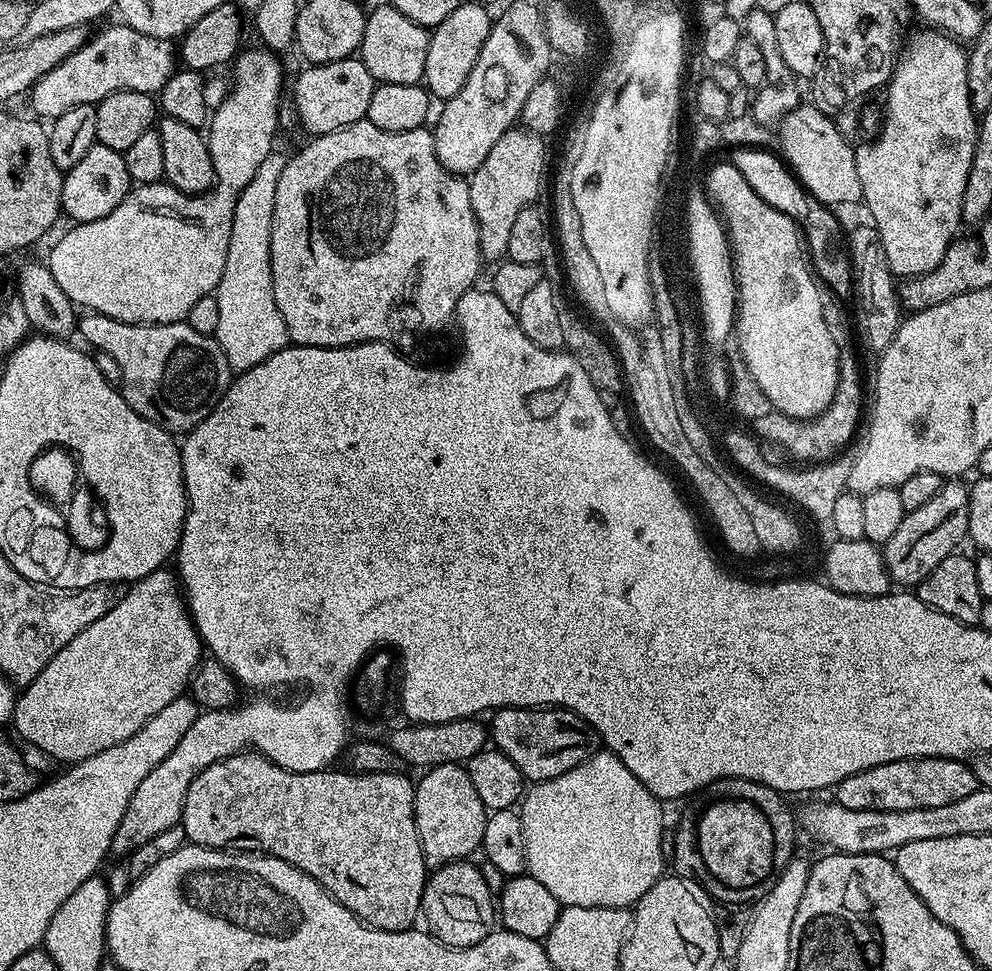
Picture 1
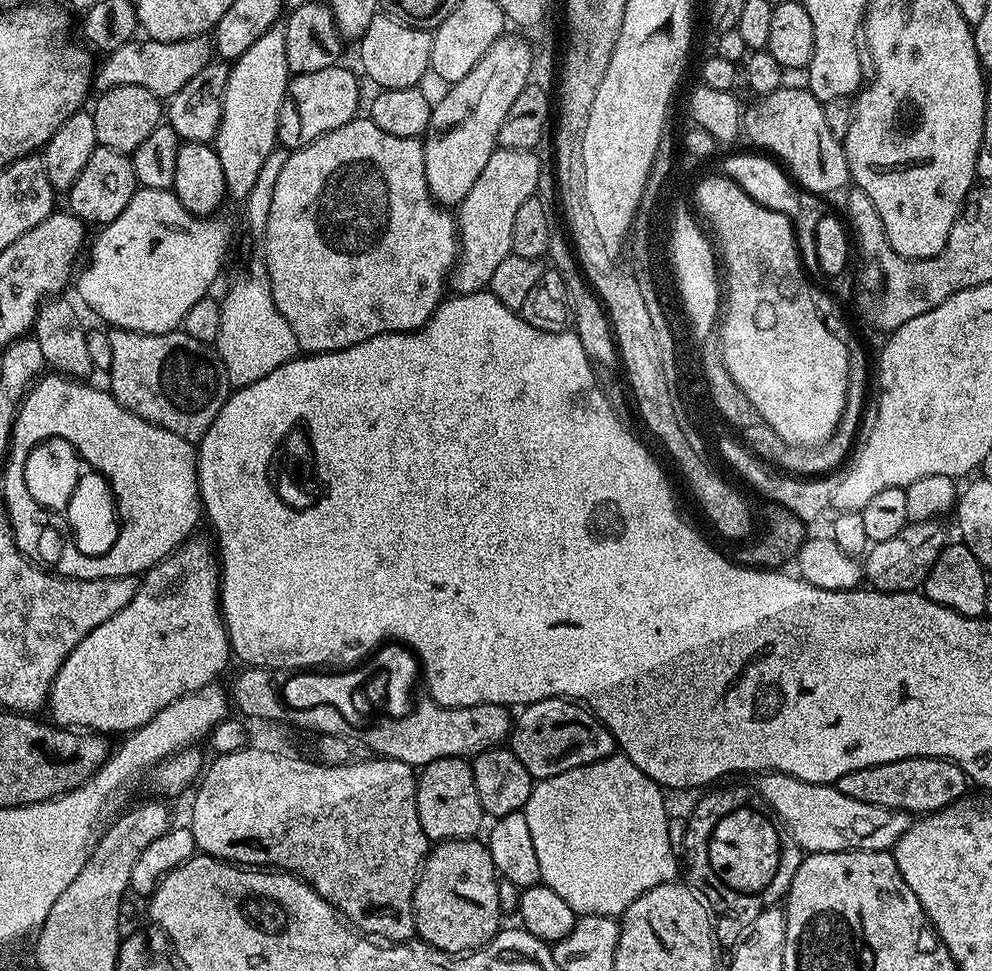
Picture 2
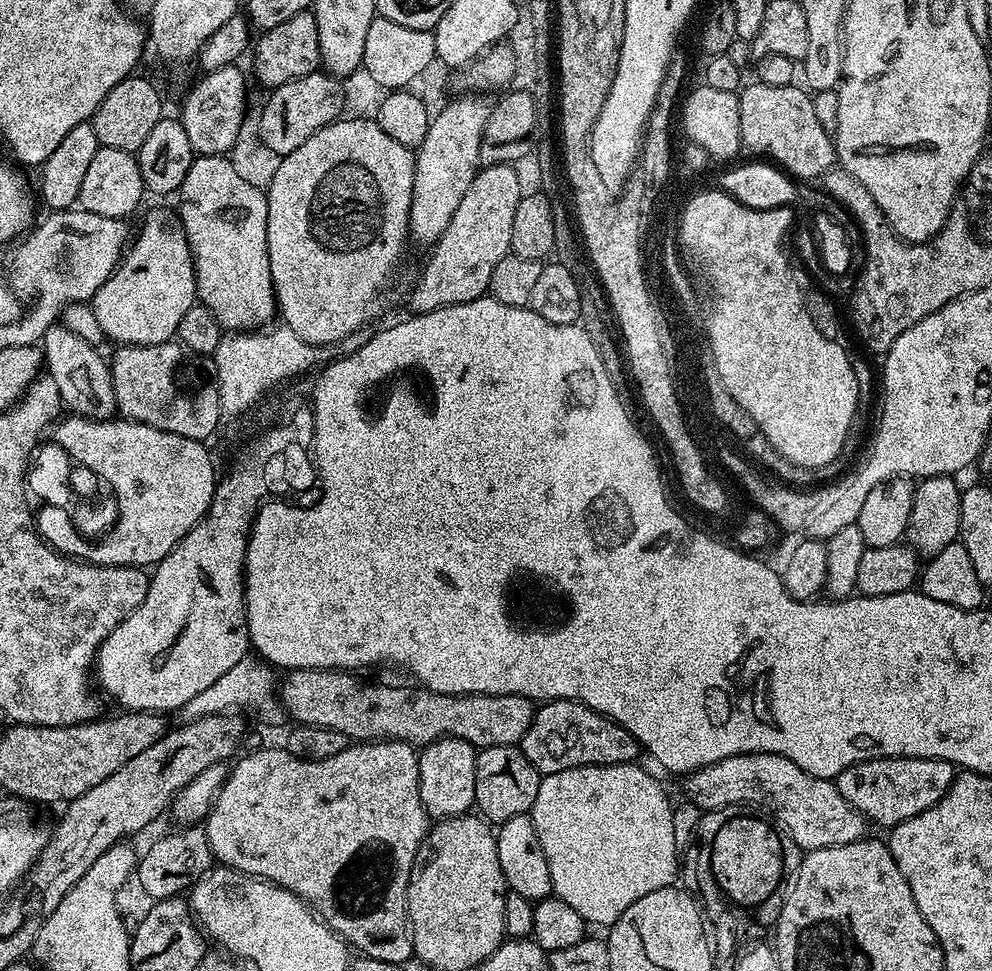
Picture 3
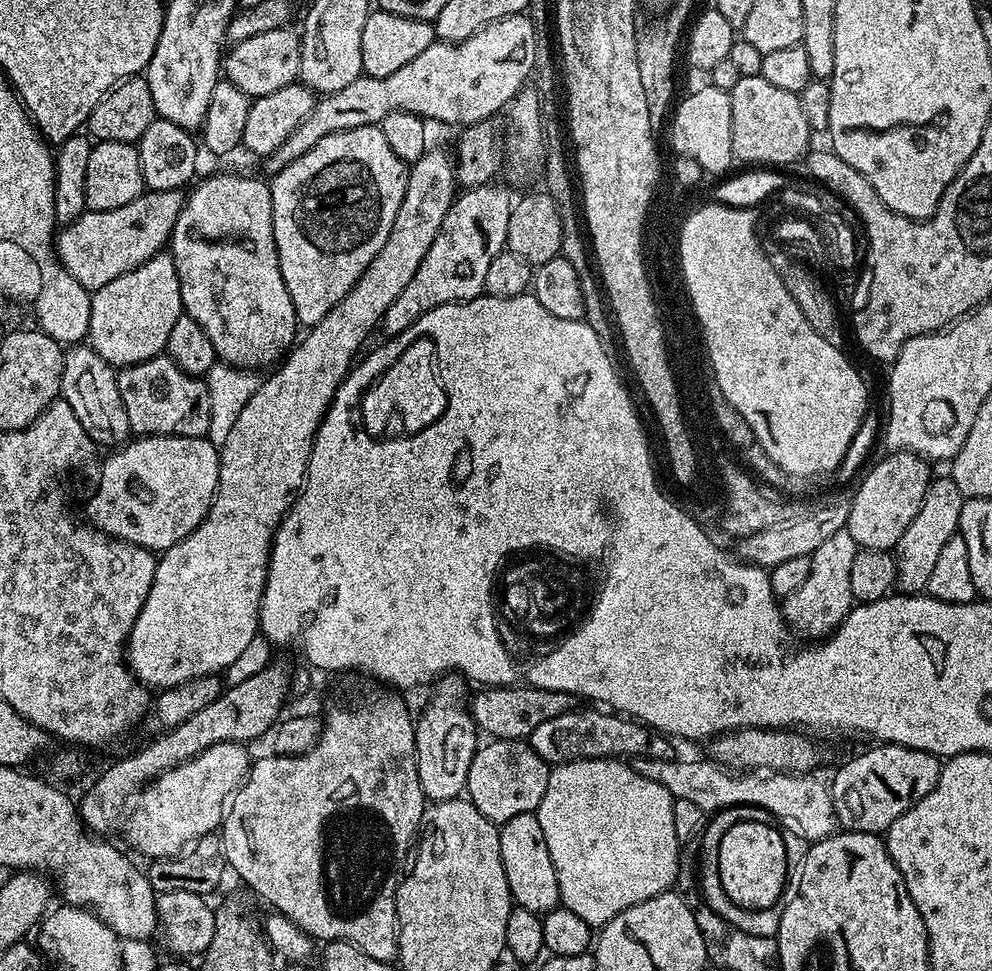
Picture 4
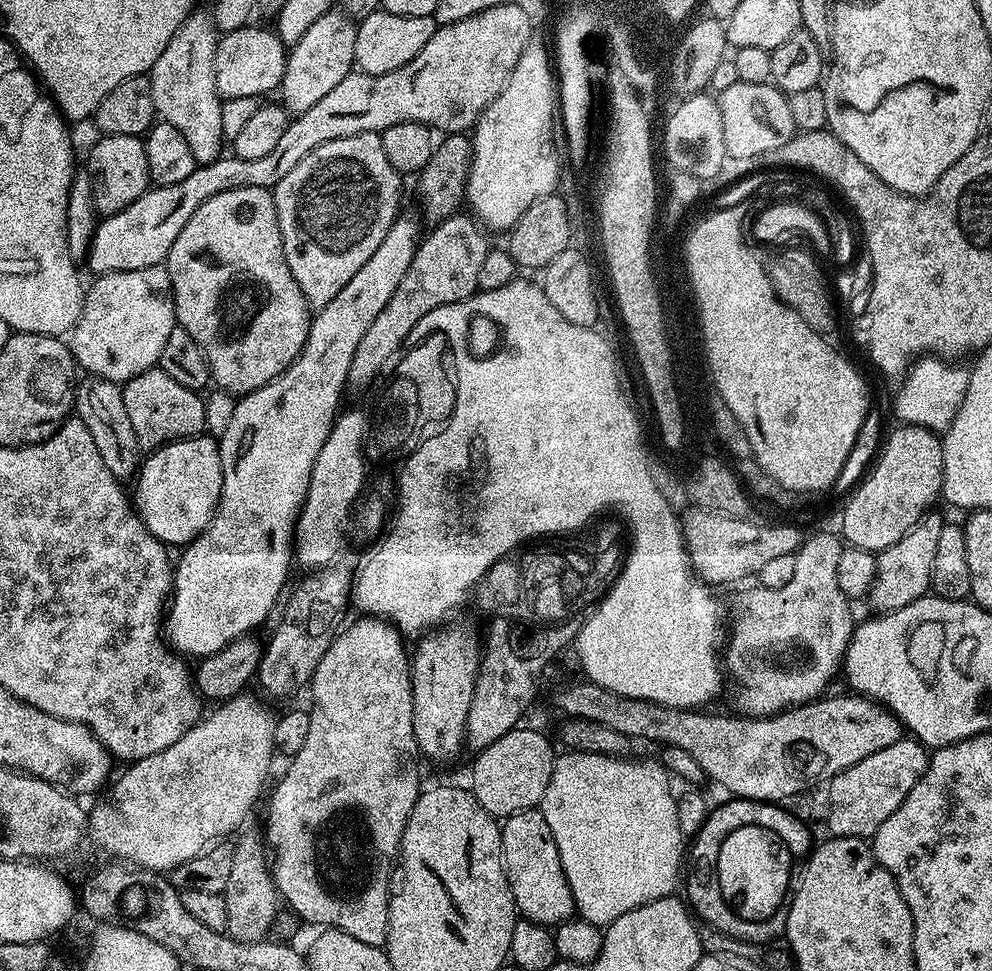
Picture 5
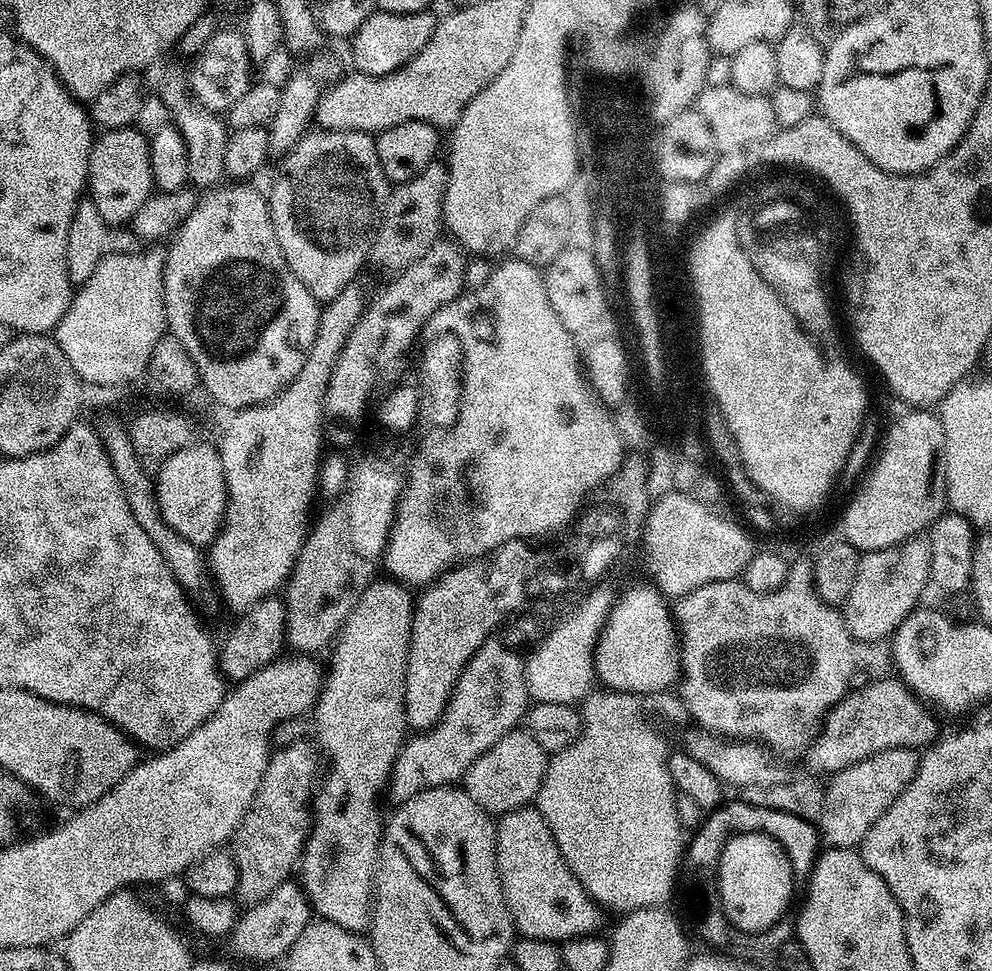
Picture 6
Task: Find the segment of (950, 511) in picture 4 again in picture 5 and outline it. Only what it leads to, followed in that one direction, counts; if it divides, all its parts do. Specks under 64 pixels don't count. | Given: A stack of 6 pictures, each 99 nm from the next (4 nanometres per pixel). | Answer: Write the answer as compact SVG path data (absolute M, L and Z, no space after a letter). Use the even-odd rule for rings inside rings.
M929 510L905 536L894 542L894 546L879 552L876 556L876 577L866 597L867 603L872 603L877 613L910 606L910 602L922 598L931 589L934 553L945 523L945 517L940 517L936 510Z

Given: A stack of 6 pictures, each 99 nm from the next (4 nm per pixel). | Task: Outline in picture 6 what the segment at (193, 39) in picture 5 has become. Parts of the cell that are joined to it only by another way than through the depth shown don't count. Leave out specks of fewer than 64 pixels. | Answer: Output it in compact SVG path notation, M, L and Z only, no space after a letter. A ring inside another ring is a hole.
M183 79L168 80L164 84L164 104L172 111L171 123L182 134L186 142L186 170L188 184L193 189L212 190L225 179L224 163L226 162L226 142L230 129L215 112L208 112L192 99L187 83Z

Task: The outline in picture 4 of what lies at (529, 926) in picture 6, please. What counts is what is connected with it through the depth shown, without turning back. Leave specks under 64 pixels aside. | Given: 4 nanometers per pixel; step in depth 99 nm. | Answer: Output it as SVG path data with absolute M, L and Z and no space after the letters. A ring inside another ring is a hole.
M531 812L518 814L499 825L502 866L506 870L506 882L515 907L525 908L537 914L552 912L560 904L560 891L556 881L554 862L550 862L550 850L546 850L546 837Z

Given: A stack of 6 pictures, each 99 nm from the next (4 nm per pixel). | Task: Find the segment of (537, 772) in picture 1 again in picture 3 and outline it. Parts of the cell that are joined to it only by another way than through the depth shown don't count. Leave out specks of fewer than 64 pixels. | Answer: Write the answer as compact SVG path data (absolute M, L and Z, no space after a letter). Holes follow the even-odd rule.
M577 700L541 703L530 722L530 730L526 730L518 747L544 776L591 764L631 764L642 752L640 743L630 734L630 730Z

